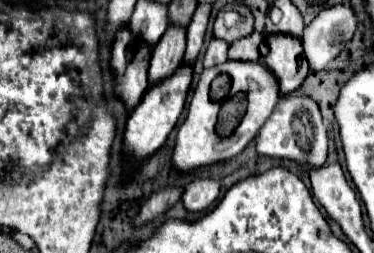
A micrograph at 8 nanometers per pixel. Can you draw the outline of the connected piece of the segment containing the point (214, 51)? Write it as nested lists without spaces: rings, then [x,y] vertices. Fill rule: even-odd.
[[[212,38],[208,44],[208,50],[206,50],[206,56],[204,56],[204,68],[222,64],[226,58],[228,58],[228,44],[224,40]]]

